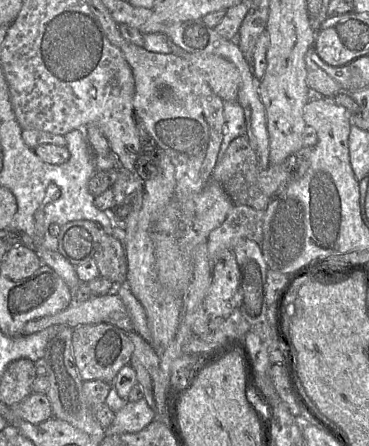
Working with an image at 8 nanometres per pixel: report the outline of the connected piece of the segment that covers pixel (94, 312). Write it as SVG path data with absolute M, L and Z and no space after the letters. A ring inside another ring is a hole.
M115 295L91 296L86 301L72 301L64 310L27 322L21 335L31 335L51 326L75 328L83 324L109 323L125 332L134 331L133 323L121 298Z

